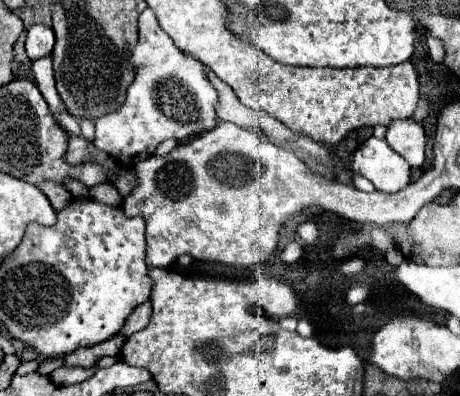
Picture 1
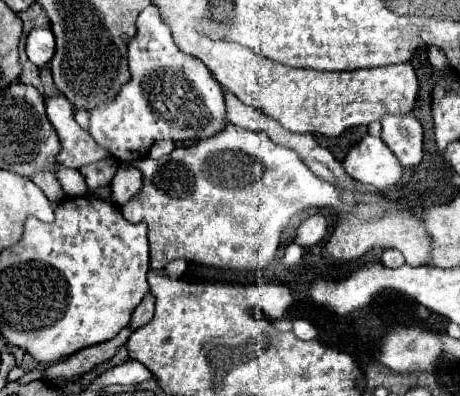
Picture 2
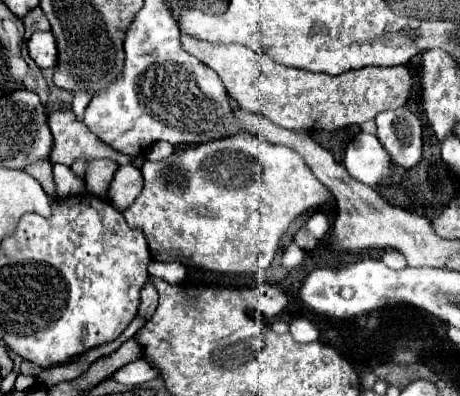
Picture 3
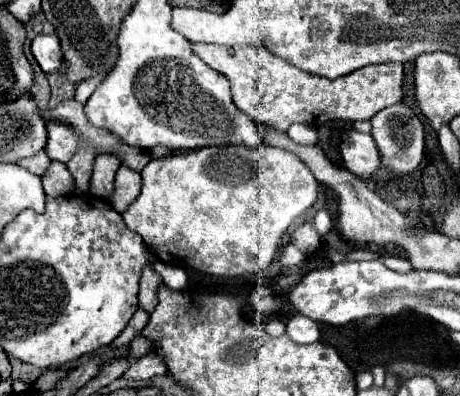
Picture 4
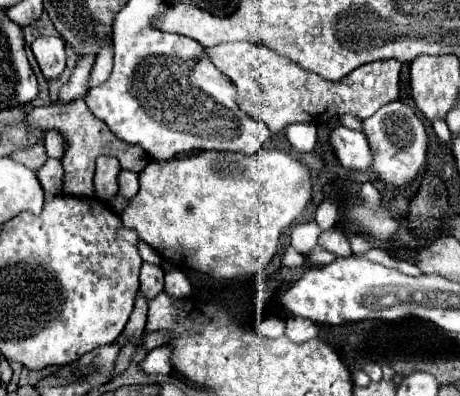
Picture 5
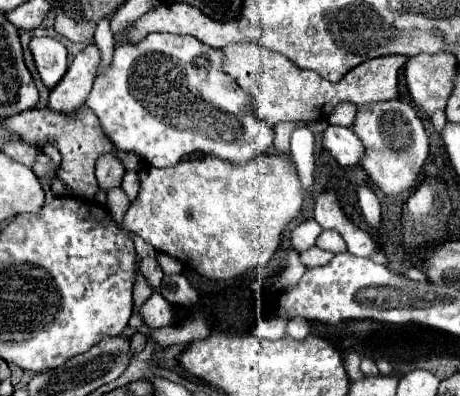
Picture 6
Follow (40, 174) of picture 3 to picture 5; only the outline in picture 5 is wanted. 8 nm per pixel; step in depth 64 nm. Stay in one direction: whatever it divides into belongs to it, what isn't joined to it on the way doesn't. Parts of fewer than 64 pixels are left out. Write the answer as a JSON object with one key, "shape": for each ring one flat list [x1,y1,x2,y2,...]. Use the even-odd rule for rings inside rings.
{"shape":[[42,142,34,144,34,146,28,146,28,148,22,148,22,150,14,150,10,156,12,156,16,162,28,166,30,170,38,170,38,168,46,162,46,152,44,152]]}

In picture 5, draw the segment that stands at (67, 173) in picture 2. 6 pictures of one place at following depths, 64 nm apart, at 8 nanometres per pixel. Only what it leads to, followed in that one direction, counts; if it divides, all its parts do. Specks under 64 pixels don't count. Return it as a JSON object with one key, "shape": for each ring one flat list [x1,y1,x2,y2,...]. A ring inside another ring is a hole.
{"shape":[[48,158,42,168,38,168,38,180,44,188,44,192,50,192,50,194,58,194,62,190,62,176,64,176,64,170,62,170,62,164,60,160,52,160]]}

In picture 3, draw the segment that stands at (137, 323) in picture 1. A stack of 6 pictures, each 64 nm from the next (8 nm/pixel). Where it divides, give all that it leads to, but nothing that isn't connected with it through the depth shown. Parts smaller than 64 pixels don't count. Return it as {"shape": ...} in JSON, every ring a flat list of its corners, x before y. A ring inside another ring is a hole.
{"shape":[[146,280,144,288,140,290,140,308,138,308,138,314,148,320,148,318,152,318,156,306,158,306,158,292,156,292,154,284,150,280]]}

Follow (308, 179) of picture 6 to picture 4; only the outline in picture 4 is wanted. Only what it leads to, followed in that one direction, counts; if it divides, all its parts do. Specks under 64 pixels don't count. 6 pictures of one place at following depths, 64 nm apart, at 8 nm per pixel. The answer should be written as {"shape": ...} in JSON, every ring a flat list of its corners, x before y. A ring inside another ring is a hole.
{"shape":[[292,124,292,128,288,128,286,132,292,140,296,140,296,144,316,144,318,136,316,136,316,128,306,126,306,124]]}

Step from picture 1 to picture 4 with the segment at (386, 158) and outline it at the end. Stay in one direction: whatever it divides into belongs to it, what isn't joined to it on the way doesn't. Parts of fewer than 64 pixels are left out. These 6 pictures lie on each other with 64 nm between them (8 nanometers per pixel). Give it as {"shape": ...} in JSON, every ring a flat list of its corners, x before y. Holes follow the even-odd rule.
{"shape":[[346,130,340,138,340,154,344,166,356,176,370,176,380,168,380,154,370,134]]}

